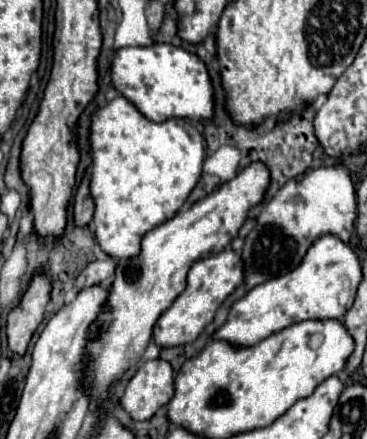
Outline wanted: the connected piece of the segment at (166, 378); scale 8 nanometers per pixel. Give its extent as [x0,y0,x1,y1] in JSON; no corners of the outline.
[119,358,173,420]

